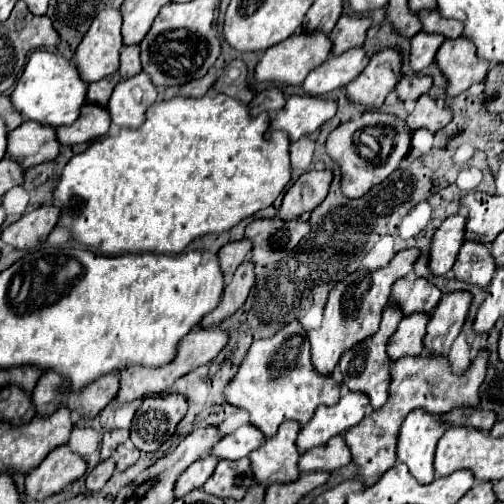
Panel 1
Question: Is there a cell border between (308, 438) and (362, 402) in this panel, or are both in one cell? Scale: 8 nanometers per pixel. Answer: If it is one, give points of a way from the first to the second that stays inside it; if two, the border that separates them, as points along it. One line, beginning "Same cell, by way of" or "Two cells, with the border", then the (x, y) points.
Same cell, by way of (309, 430), (332, 421), (339, 412)

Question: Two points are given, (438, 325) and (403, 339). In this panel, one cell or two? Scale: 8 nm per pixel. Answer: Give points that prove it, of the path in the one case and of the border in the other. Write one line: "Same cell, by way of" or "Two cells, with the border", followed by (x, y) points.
Two cells, with the border (424, 354), (423, 337), (424, 332), (426, 332), (429, 316)

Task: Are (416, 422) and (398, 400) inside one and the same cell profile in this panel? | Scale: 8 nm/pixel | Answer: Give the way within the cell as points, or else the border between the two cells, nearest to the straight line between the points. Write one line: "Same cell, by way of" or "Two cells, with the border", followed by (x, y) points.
Two cells, with the border (397, 462), (396, 438), (399, 434), (400, 424), (403, 424), (405, 417), (416, 410), (426, 411), (426, 414), (442, 416)

